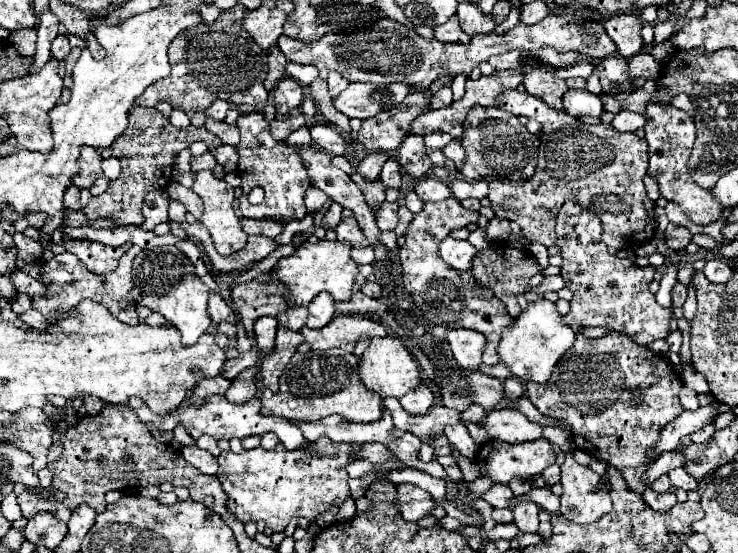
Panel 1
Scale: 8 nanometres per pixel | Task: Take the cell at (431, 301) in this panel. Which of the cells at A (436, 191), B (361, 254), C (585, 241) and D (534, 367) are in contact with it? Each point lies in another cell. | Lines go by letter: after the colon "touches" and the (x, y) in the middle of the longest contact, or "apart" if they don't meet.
A: touches (438, 201)
B: apart
C: apart
D: touches (500, 340)

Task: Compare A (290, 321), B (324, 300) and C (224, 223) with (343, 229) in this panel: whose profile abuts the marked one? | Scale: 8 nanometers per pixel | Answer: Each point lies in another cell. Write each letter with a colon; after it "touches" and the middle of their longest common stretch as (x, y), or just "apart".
A: apart
B: apart
C: apart

